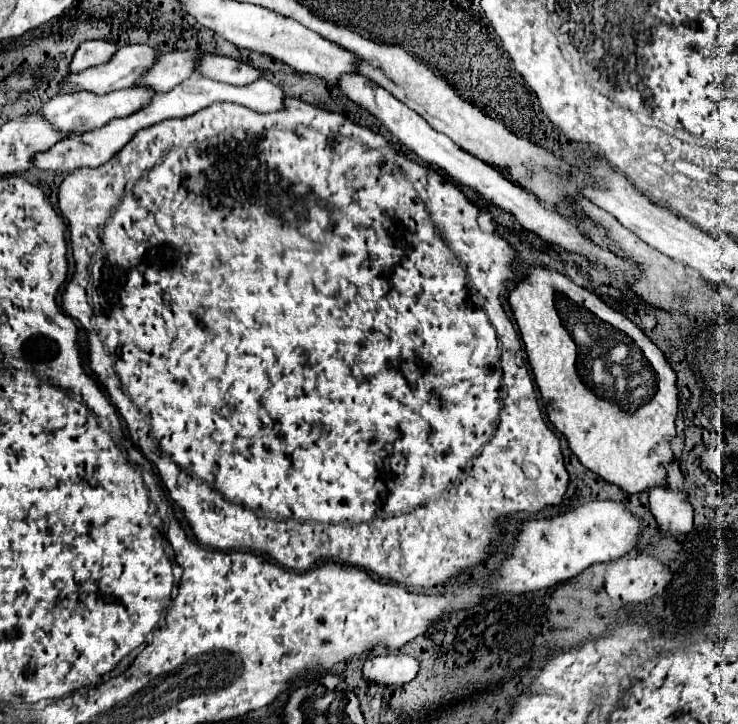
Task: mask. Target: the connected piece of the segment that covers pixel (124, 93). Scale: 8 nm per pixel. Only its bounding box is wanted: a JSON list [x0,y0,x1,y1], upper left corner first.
[38,88,154,134]

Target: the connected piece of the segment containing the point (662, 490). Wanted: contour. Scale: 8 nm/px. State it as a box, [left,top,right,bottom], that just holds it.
[648,484,694,534]

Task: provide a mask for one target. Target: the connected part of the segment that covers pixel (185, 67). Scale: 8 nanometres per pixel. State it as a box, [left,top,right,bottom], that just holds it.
[134,50,202,92]

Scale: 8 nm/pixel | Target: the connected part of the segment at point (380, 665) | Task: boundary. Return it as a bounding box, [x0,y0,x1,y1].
[364,654,420,684]

